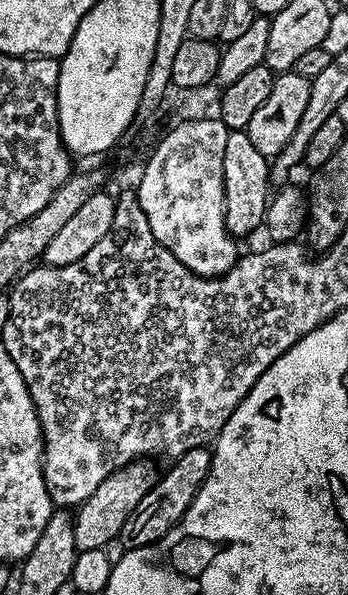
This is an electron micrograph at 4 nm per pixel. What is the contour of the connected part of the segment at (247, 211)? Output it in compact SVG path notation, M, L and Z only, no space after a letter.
M231 131L223 151L223 187L225 188L225 226L234 239L260 230L265 224L265 212L271 196L271 161L259 155L251 144L248 132Z

